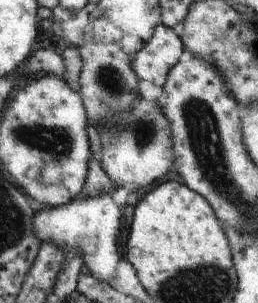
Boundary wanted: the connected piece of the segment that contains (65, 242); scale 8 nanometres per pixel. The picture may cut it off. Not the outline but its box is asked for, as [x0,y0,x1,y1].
[34,193,123,283]

